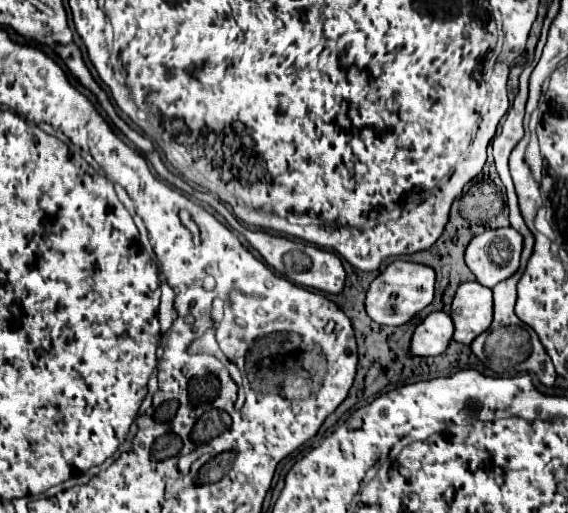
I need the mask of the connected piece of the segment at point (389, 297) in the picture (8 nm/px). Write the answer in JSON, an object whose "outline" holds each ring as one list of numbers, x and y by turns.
{"outline":[[394,260,376,280,370,284,366,292,366,312,368,316,384,326,402,326,406,324,416,312,426,308,434,298,434,270,424,264]]}

